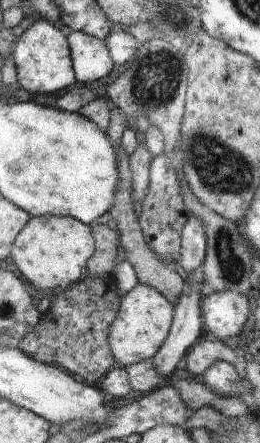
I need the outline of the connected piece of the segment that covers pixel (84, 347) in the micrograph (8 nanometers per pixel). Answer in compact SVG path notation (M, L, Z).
M113 274L103 279L85 277L84 281L55 292L50 296L48 311L41 314L36 328L24 336L17 348L39 362L62 366L64 371L80 376L90 386L98 385L117 365L109 344L109 333L126 292L118 290Z

